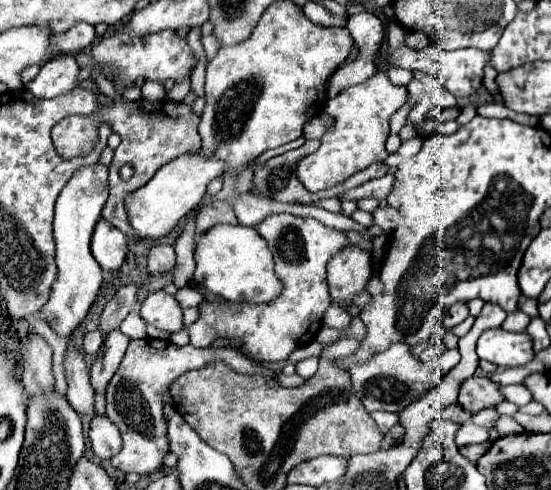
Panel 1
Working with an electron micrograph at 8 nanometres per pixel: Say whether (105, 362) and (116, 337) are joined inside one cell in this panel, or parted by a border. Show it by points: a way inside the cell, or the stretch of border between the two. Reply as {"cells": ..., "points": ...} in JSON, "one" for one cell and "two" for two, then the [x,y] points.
{"cells":"one","points":[[110,357]]}

